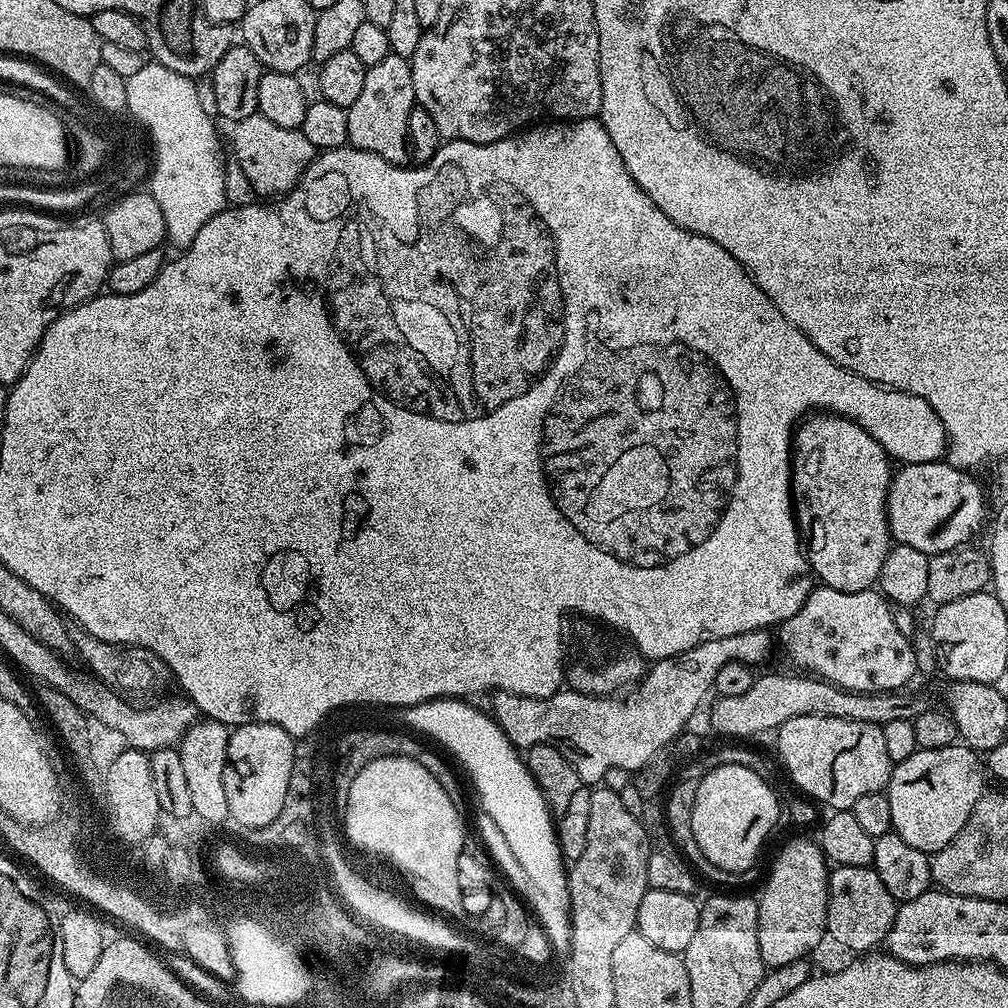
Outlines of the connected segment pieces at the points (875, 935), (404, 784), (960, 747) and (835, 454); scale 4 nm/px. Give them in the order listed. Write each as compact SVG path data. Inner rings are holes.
M862 866L833 867L828 878L828 926L829 937L833 936L838 943L852 954L868 954L875 944L883 945L888 938L888 931L896 917L898 902L882 886L876 869Z
M404 756L380 757L359 770L349 788L346 789L346 799L342 805L342 811L344 811L344 831L342 832L349 844L376 848L376 852L388 852L388 856L392 856L392 860L396 860L400 868L408 868L408 872L416 876L416 884L420 884L424 892L432 892L432 896L440 896L440 900L444 900L444 896L456 896L456 848L460 848L460 831L466 827L465 821L460 820L456 803L457 801L450 794L446 794L446 790L442 790L442 786L438 786L438 778L434 778L434 774L430 774L430 770L426 770L426 766L422 766L419 759Z
M960 742L938 750L921 748L910 754L910 758L893 767L888 780L886 795L890 802L892 831L910 842L910 846L934 854L966 826L970 810L974 810L986 791L984 776L981 757Z
M809 414L792 438L792 502L799 531L806 537L808 567L825 588L839 592L867 592L879 581L890 547L888 485L894 468L884 447L853 420L831 414Z

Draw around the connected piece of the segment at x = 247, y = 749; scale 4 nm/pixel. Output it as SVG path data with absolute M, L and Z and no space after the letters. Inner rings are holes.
M242 724L231 729L224 763L224 785L226 786L226 806L231 823L241 824L241 829L270 826L281 813L284 800L284 784L288 784L288 764L292 761L292 747L288 732L273 724Z

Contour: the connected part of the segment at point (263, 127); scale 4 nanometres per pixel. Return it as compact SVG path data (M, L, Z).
M259 114L237 120L231 128L231 155L260 198L283 197L300 181L300 176L318 155L318 150L311 140L303 136L300 128L277 126L270 122L270 118Z

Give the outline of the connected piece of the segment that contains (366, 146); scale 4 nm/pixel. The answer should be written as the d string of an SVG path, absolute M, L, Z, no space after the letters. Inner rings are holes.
M389 54L386 58L382 58L382 62L367 69L366 83L363 84L362 91L346 110L348 114L347 143L353 148L361 148L363 152L380 156L391 164L407 165L410 160L408 119L410 110L417 107L409 57Z

